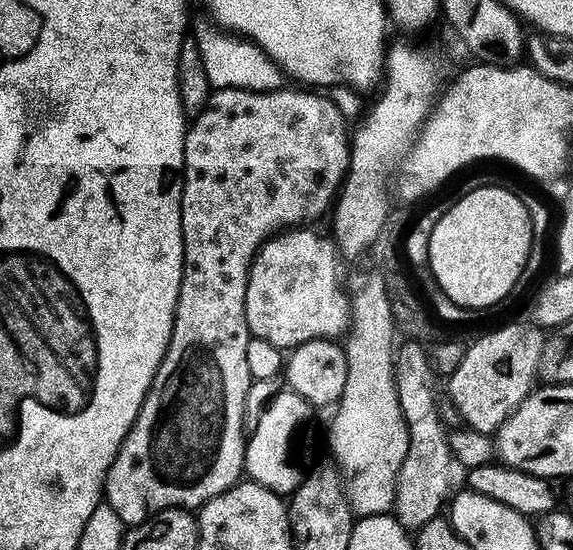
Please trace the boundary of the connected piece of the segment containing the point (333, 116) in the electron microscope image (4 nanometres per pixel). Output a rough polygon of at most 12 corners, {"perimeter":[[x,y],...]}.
{"perimeter":[[210,91],[173,333],[105,478],[126,525],[242,479],[250,264],[328,213],[347,117]]}

